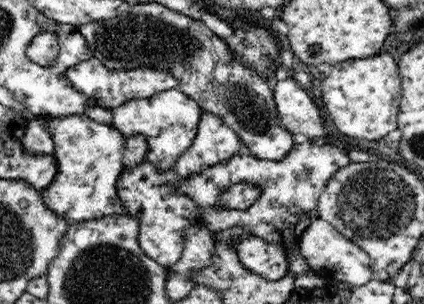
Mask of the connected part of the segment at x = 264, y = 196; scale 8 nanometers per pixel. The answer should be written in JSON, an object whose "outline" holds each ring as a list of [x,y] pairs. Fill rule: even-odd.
{"outline":[[[309,141],[302,145],[295,144],[292,150],[280,159],[234,154],[224,162],[209,164],[206,169],[188,175],[184,181],[181,175],[180,181],[172,185],[172,190],[173,193],[188,196],[196,203],[204,225],[211,232],[216,233],[236,226],[245,229],[248,234],[265,239],[268,243],[280,245],[286,251],[286,256],[294,255],[288,272],[294,279],[298,279],[300,275],[310,272],[312,267],[308,266],[307,259],[300,254],[297,243],[312,220],[319,217],[317,203],[320,194],[327,188],[328,181],[339,169],[350,163],[350,157],[344,155],[340,149],[332,145],[321,147]],[[243,182],[254,184],[260,190],[258,199],[248,209],[240,211],[216,206],[218,197],[224,191]],[[289,248],[295,248],[296,252],[291,254]]]}

